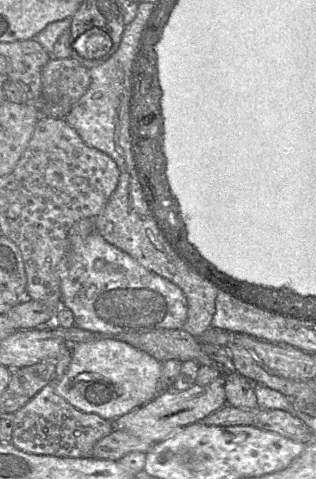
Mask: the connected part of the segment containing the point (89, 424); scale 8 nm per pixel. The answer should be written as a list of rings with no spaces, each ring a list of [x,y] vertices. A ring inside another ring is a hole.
[[[67,348],[57,361],[53,379],[13,414],[12,444],[17,449],[37,455],[89,458],[94,445],[113,431],[111,421],[81,412],[56,394],[55,385],[66,373],[70,361],[71,351]]]

